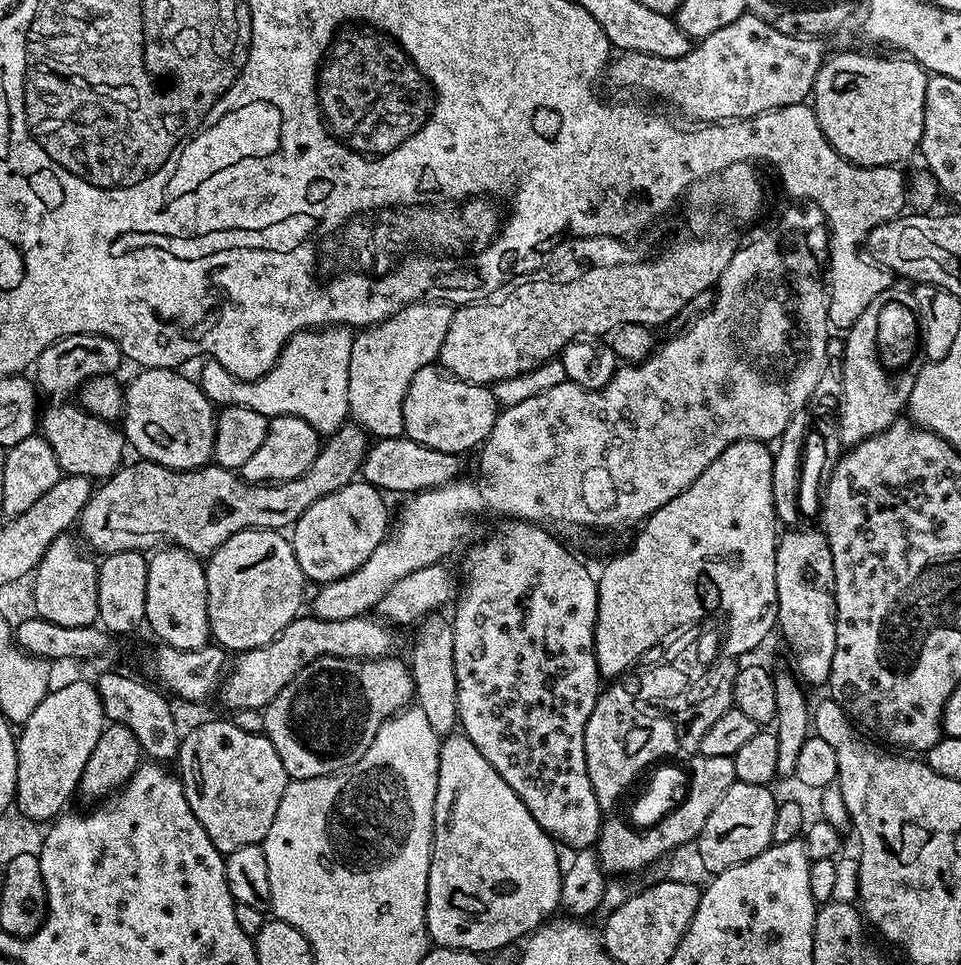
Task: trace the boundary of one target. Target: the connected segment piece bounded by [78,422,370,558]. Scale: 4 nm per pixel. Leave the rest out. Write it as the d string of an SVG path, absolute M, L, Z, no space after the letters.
M345 422L321 443L320 453L316 455L312 465L298 478L267 484L249 484L233 469L222 468L215 462L202 468L178 470L149 460L137 459L136 464L125 463L93 491L92 497L80 512L78 529L80 528L81 533L79 532L79 535L93 553L100 552L99 554L104 556L115 552L148 554L161 546L168 545L184 548L191 556L207 558L216 553L218 546L222 546L226 538L247 528L291 529L296 520L302 518L302 514L306 514L306 510L310 510L314 502L318 502L318 498L326 494L334 494L334 490L342 490L342 486L352 483L361 475L369 447L369 433L355 422Z

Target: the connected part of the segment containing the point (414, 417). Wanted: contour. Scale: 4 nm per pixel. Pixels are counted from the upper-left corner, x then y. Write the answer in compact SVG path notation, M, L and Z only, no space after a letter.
M428 364L414 374L407 387L402 410L404 435L430 449L465 455L464 452L483 445L493 432L500 413L493 392L489 385L468 383L449 376L439 365Z

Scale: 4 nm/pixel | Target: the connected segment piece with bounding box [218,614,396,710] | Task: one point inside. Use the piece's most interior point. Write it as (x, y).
(252, 681)

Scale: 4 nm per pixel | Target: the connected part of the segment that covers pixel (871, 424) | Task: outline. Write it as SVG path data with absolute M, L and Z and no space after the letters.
M890 288L878 294L866 310L862 312L851 328L846 332L844 340L844 399L840 414L840 438L845 445L851 446L886 430L902 414L894 412L905 411L906 406L894 406L898 402L907 405L910 385L916 378L918 371L918 356L911 354L898 366L886 366L882 362L882 355L878 348L878 326L876 316L884 300L890 298Z

